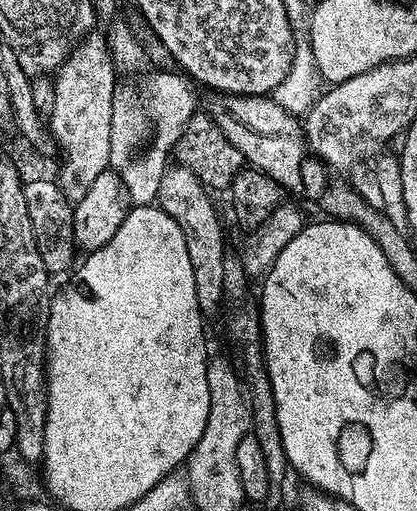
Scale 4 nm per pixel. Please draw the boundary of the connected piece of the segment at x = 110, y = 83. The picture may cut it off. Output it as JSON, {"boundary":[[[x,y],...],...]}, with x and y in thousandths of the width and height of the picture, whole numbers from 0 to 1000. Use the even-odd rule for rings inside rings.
{"boundary":[[[216,67],[168,100],[168,110],[127,151],[129,184],[118,198],[115,249],[137,295],[149,295],[149,323],[134,358],[151,384],[185,395],[211,380],[211,364],[264,329],[269,270],[269,192],[278,178],[278,127],[264,108],[257,72]]]}

